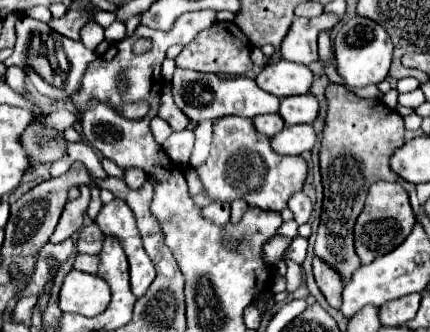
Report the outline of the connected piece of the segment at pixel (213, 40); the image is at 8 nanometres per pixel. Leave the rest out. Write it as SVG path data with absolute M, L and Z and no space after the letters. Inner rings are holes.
M214 22L210 28L196 34L196 38L182 48L182 52L176 56L176 66L198 70L198 72L240 76L240 74L252 70L250 42L248 42L248 38L244 38L244 34L240 32L240 28L234 22Z

